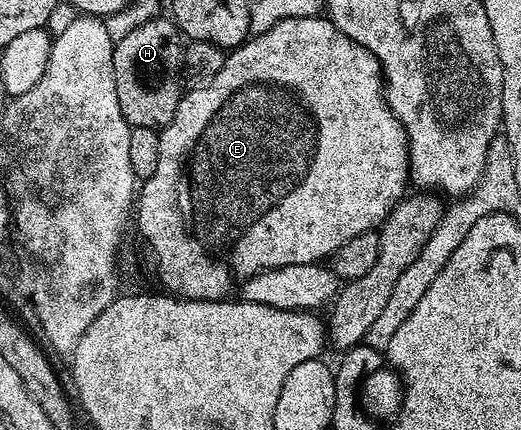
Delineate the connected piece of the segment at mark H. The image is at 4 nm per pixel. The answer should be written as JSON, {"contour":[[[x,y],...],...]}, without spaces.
{"contour":[[[153,19],[142,23],[130,35],[115,42],[112,51],[114,63],[114,83],[118,91],[118,107],[122,107],[122,115],[128,120],[129,126],[150,127],[157,131],[169,125],[174,119],[174,111],[182,96],[182,34],[171,19]]]}

